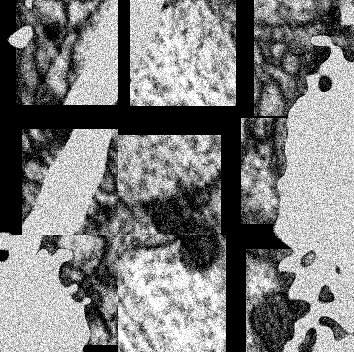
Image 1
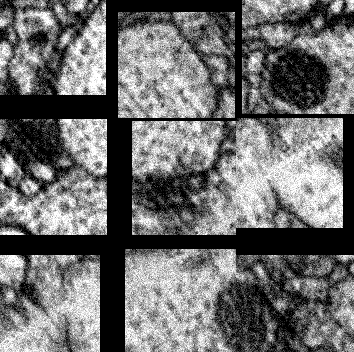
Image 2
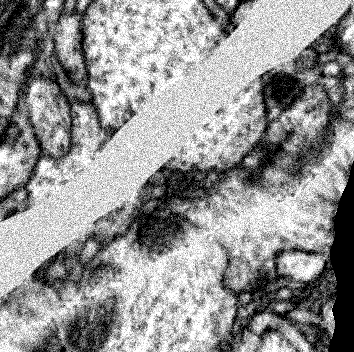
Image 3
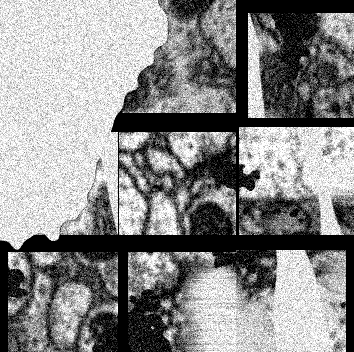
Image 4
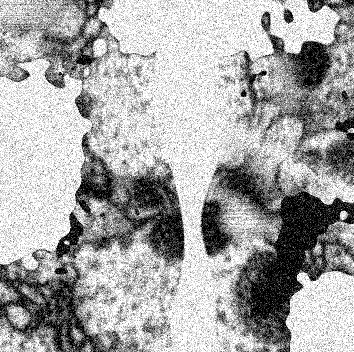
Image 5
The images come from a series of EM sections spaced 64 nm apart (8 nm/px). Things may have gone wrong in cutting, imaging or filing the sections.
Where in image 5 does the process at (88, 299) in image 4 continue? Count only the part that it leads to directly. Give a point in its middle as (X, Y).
(283, 139)

